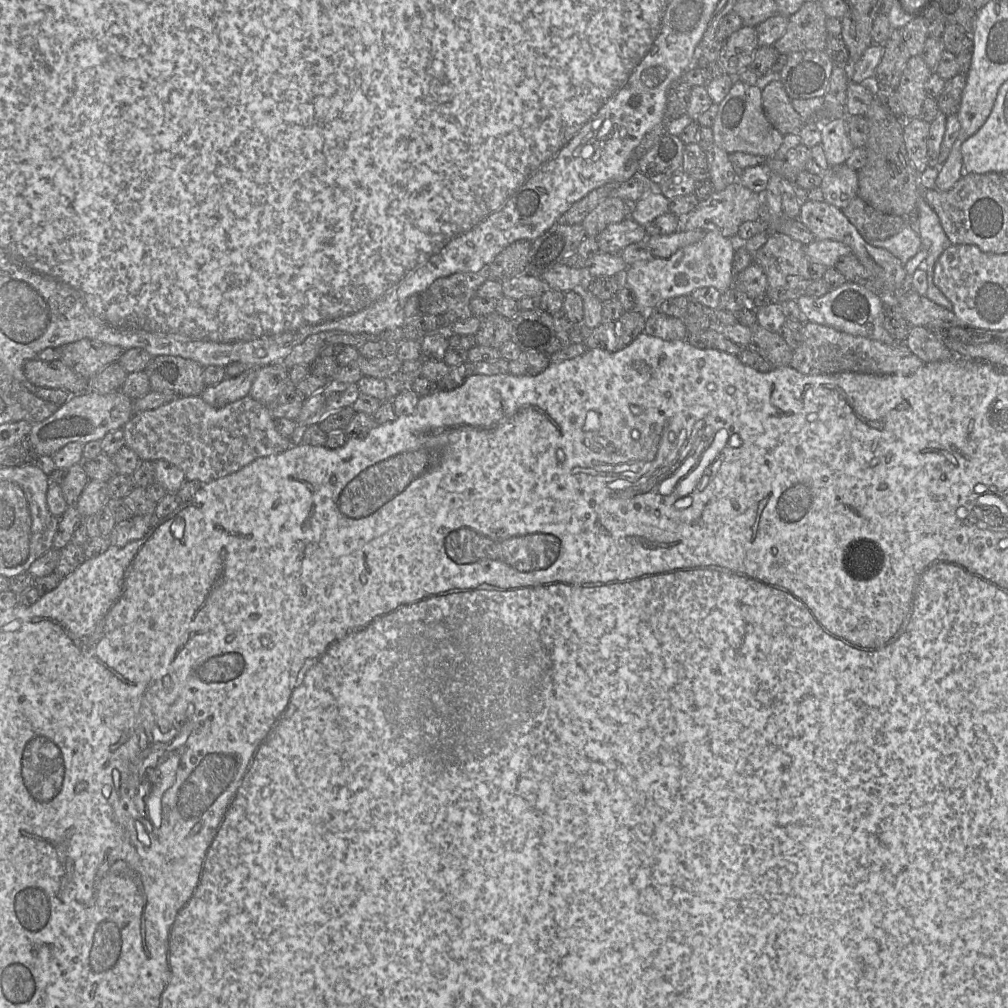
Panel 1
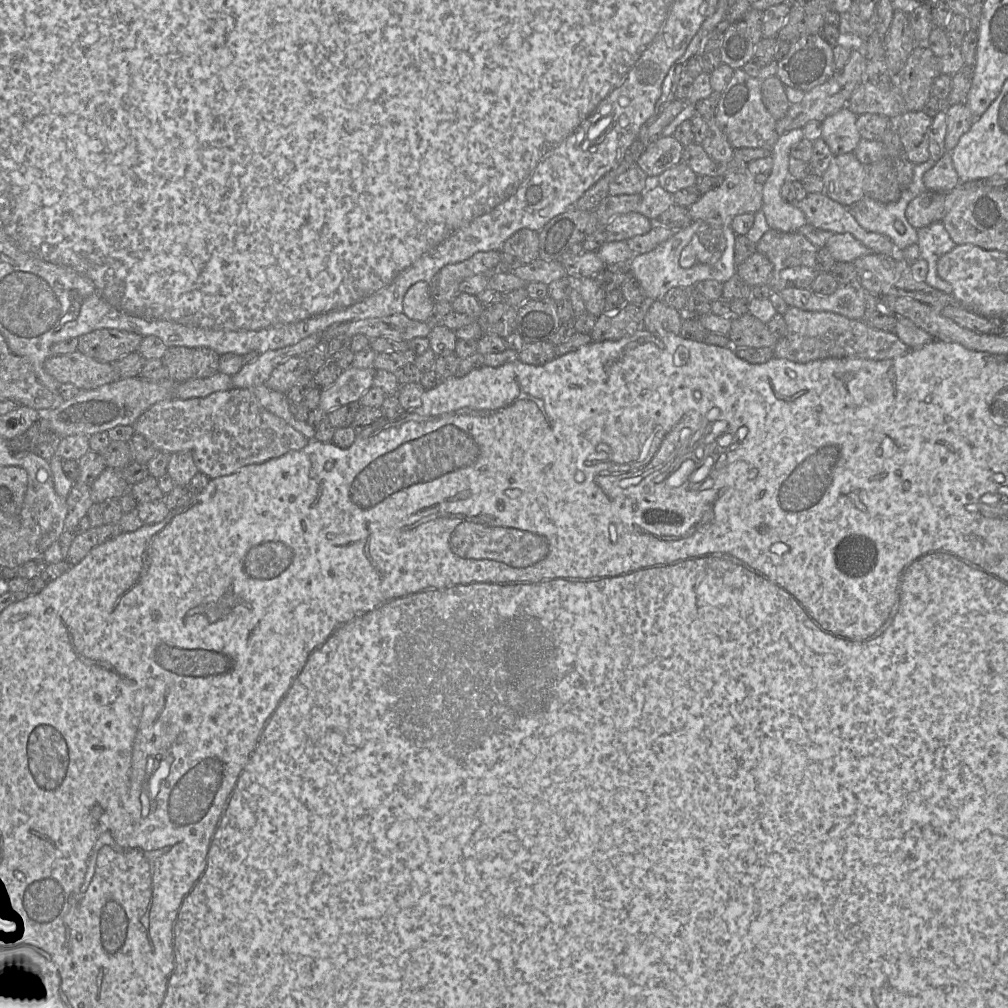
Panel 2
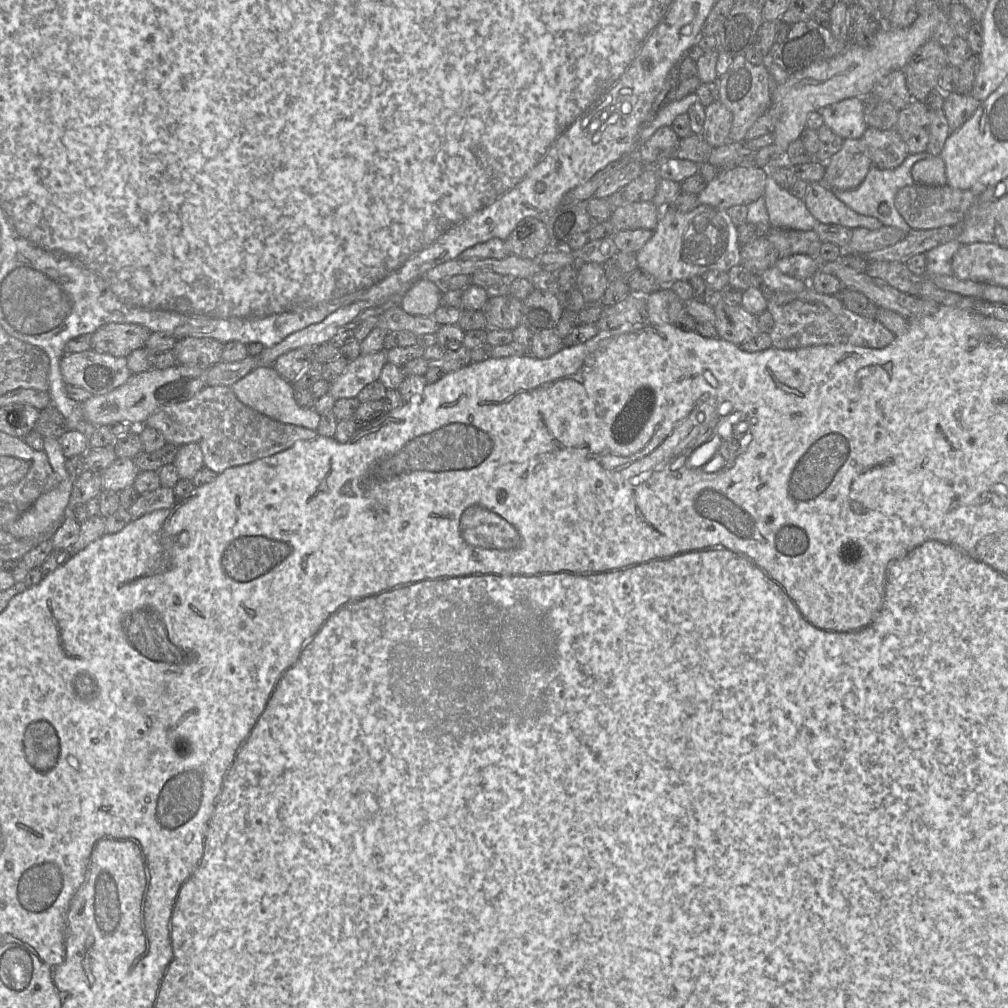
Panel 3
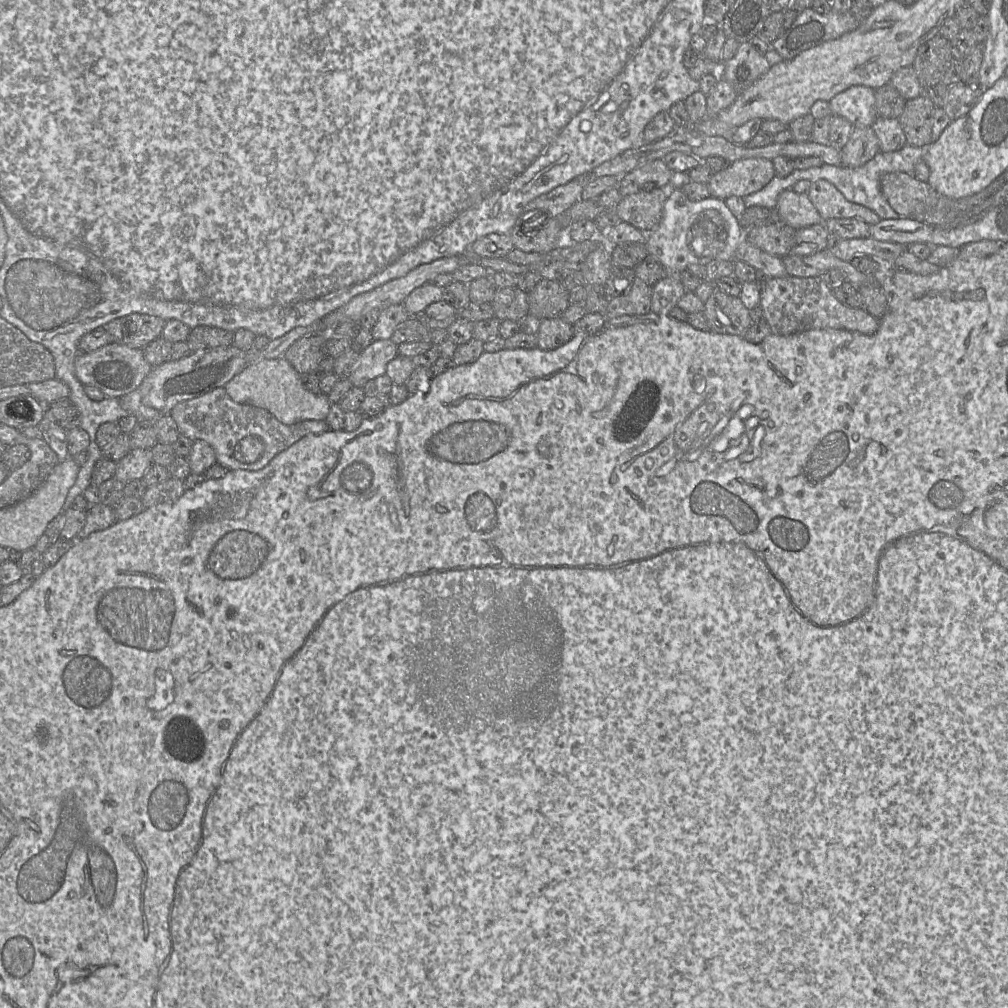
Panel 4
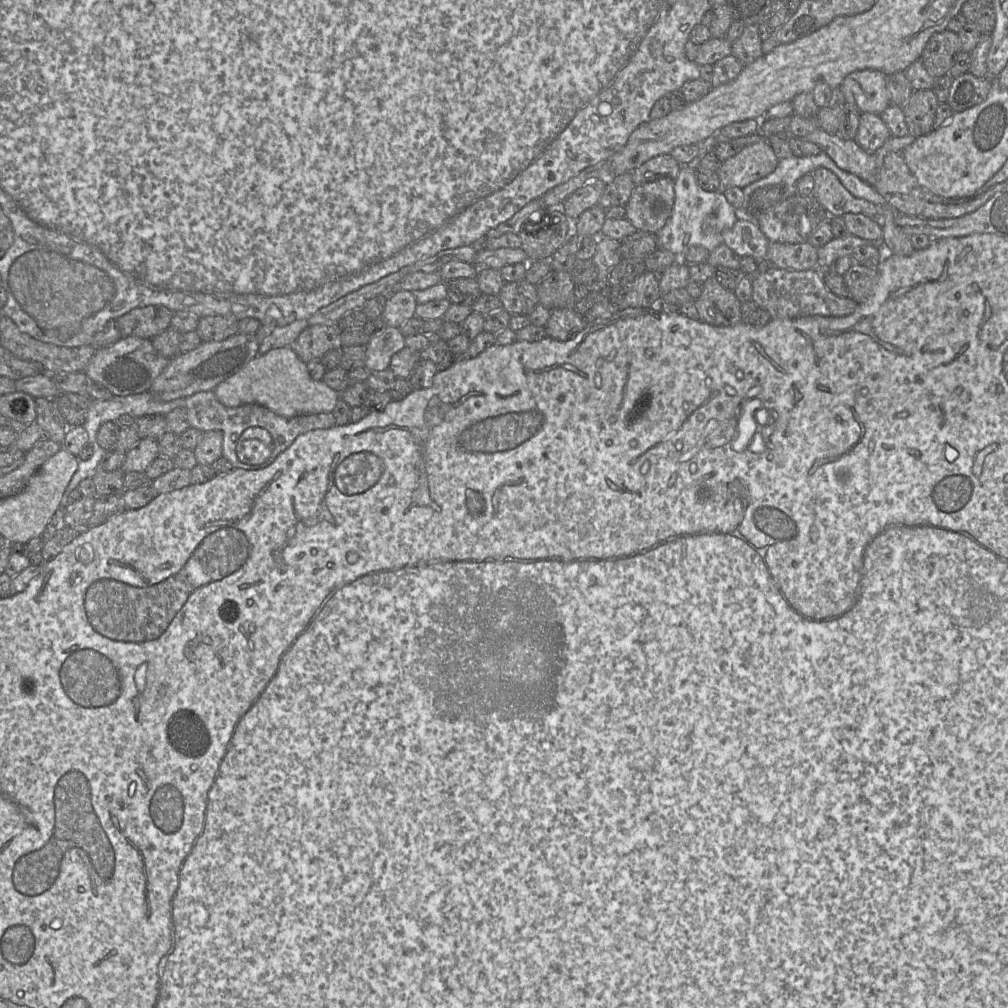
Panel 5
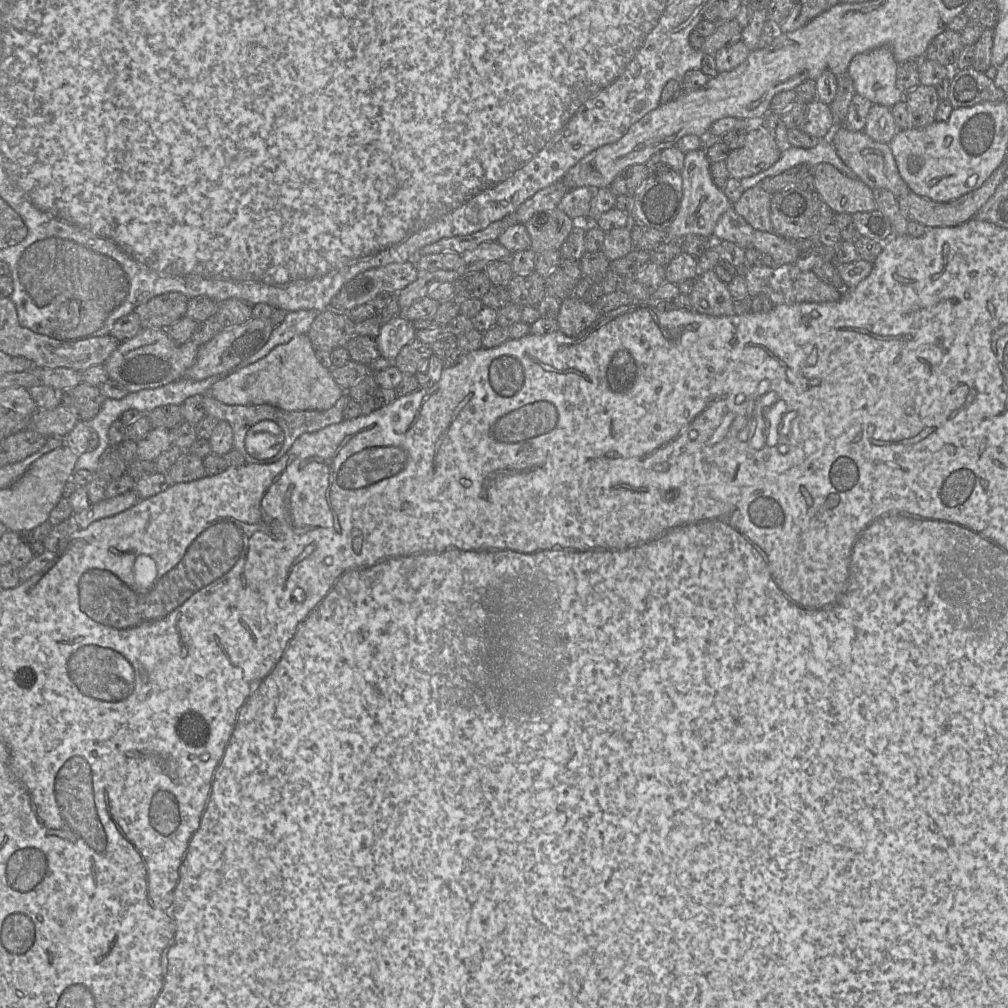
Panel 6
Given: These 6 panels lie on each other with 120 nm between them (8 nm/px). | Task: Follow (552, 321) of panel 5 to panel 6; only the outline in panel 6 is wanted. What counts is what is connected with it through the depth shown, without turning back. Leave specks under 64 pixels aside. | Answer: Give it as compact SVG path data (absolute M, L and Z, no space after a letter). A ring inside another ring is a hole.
M576 296L562 301L557 316L558 329L567 336L577 336L600 317L595 305L590 305Z

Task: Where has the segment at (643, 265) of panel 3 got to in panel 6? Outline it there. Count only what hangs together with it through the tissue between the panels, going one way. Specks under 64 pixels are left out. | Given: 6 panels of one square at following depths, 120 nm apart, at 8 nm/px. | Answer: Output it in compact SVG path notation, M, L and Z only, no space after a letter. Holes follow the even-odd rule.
M704 147L685 154L684 166L681 171L683 195L678 214L667 231L668 240L681 241L691 234L713 238L714 229L719 218L724 212L732 208L732 203L723 190L718 188L712 181L710 165Z

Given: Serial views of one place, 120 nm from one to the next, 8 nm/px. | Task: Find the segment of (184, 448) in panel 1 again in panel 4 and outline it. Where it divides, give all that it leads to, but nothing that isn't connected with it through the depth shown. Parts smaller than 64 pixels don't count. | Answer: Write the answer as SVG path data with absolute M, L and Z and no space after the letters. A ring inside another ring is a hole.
M224 387L213 389L201 396L176 404L169 413L181 435L193 441L204 440L214 449L217 463L229 472L259 471L276 455L288 449L307 435L329 430L325 420L304 420L284 424L263 408L233 401Z

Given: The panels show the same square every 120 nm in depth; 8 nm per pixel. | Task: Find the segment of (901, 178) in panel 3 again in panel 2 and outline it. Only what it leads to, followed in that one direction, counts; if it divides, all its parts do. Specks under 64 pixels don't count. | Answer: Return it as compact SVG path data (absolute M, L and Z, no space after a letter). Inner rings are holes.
M929 159L922 164L914 166L913 180L909 187L903 191L897 202L884 204L864 196L860 201L853 204L854 208L852 209L851 214L865 230L887 236L893 242L897 253L903 251L912 244L917 243L917 229L909 224L905 216L905 211L911 200L927 190L923 182L923 176L935 163L935 161Z

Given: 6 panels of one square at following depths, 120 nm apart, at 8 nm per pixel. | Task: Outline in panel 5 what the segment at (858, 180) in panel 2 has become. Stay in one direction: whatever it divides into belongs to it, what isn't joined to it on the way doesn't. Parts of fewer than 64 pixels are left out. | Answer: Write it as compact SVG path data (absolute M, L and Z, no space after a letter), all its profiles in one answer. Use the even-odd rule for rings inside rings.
M861 114L855 141L865 152L875 153L890 137L892 137L890 131L880 115Z

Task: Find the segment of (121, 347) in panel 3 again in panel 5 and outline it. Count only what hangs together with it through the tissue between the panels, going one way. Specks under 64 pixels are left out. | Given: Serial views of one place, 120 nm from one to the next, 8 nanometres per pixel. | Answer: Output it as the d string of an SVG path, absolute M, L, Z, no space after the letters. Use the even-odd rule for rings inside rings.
M162 306L138 307L119 317L116 323L121 337L152 339L170 326L173 314Z

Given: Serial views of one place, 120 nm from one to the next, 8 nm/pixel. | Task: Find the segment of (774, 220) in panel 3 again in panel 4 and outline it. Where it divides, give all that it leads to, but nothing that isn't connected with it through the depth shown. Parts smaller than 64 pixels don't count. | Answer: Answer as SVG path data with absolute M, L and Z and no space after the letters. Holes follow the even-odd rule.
M792 189L784 190L777 199L776 210L780 221L791 226L795 230L799 230L815 224L823 222L817 209L814 207L808 195L798 194Z

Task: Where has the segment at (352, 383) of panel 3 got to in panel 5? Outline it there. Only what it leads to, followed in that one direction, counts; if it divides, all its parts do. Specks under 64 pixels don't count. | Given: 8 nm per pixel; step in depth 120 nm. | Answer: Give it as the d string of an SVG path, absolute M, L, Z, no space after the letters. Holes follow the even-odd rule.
M387 326L370 338L365 347L365 367L379 372L388 369L392 356L405 347L405 336L400 328Z

